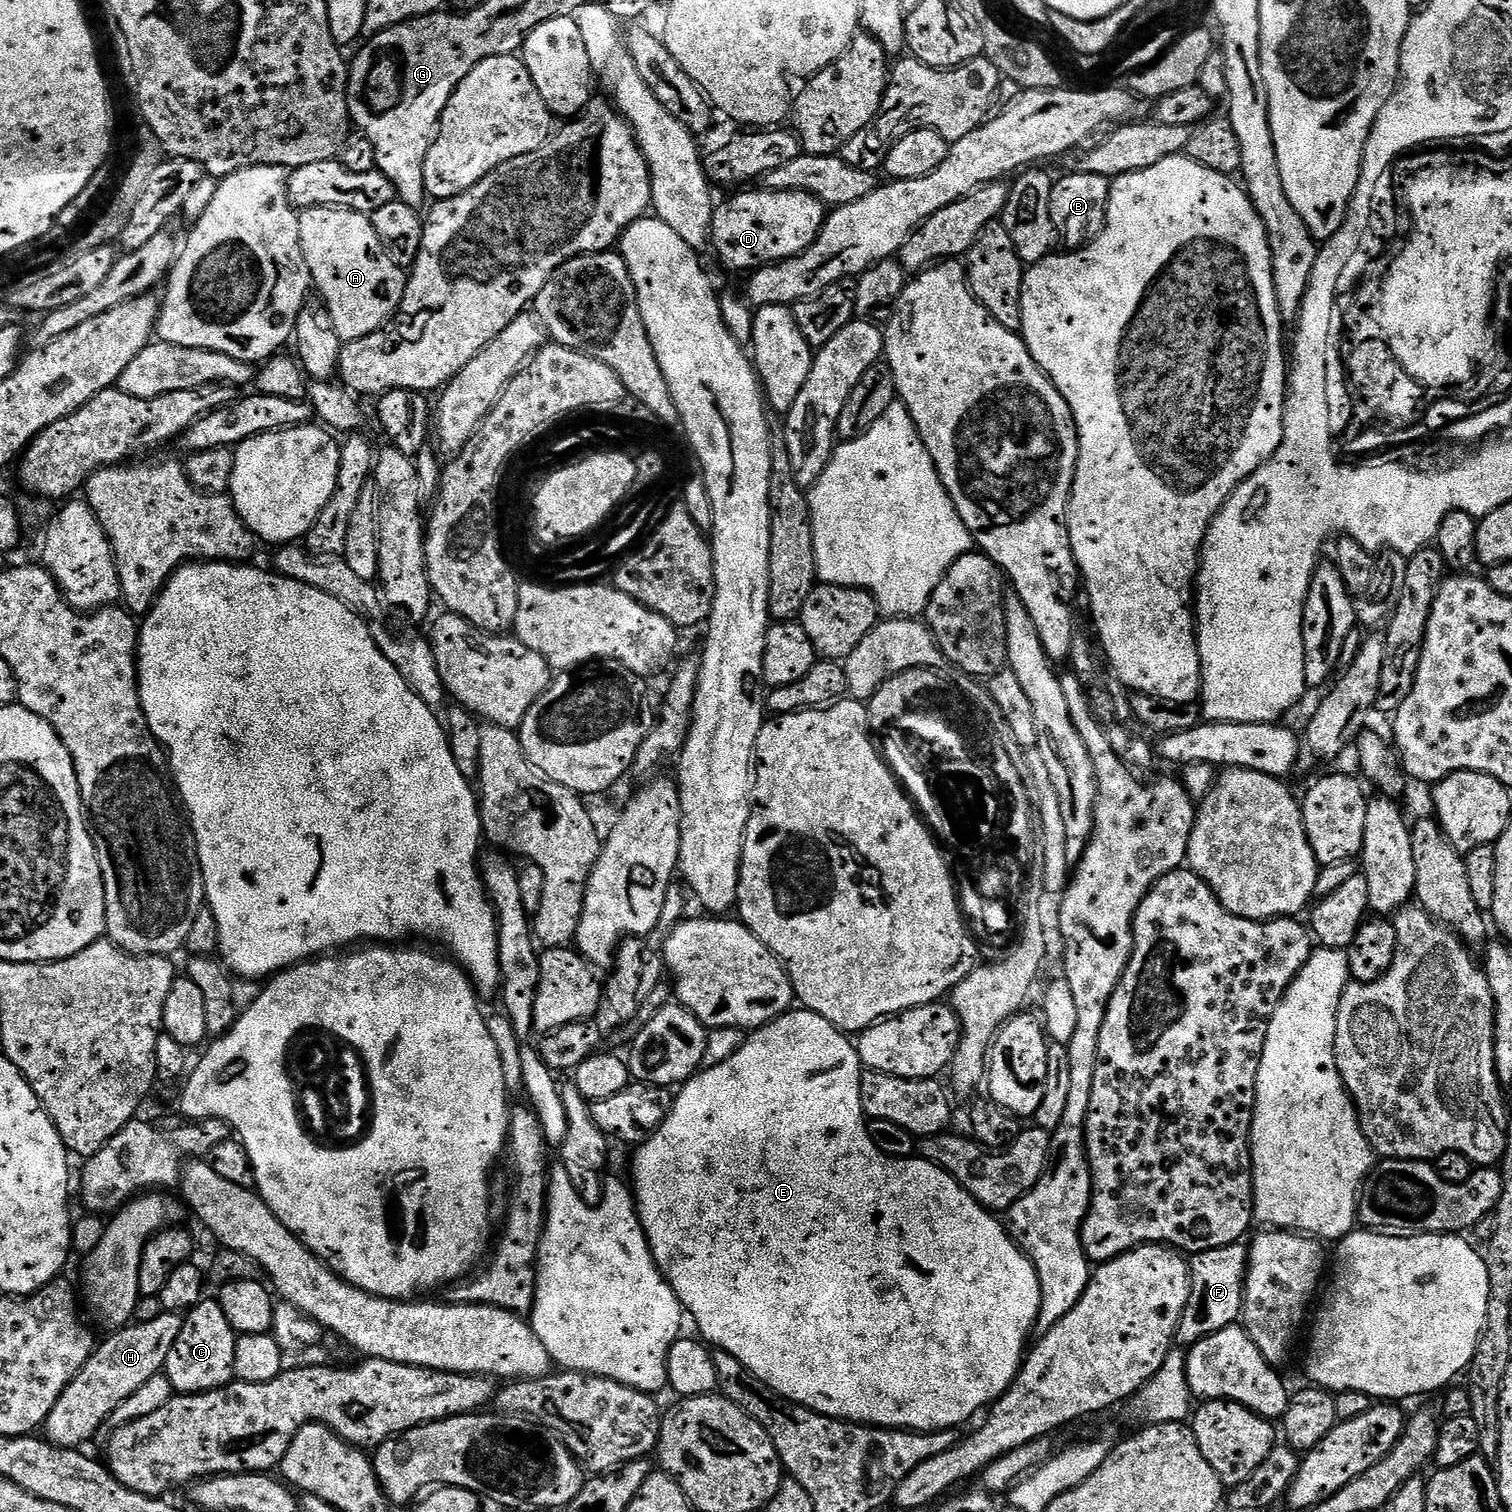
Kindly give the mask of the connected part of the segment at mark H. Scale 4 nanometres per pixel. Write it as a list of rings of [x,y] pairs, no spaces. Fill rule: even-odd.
[[[165,1312],[154,1322],[129,1323],[115,1329],[113,1336],[101,1339],[96,1351],[82,1366],[82,1370],[72,1379],[70,1386],[58,1398],[54,1410],[50,1410],[47,1420],[42,1425],[43,1435],[48,1443],[58,1448],[79,1449],[97,1431],[103,1429],[104,1423],[134,1394],[134,1390],[146,1386],[150,1378],[161,1375],[166,1358],[170,1358],[170,1350],[178,1334],[182,1331],[184,1316],[178,1312]],[[45,1432],[45,1433],[44,1433]]]

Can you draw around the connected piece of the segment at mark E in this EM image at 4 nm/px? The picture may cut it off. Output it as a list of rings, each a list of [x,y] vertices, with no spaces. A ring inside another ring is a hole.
[[[789,1010],[777,1020],[772,1020],[764,1027],[755,1029],[745,1039],[743,1046],[730,1058],[726,1058],[726,1062],[713,1068],[704,1068],[692,1079],[685,1080],[679,1091],[675,1093],[666,1122],[662,1122],[660,1129],[635,1149],[636,1157],[632,1160],[632,1176],[636,1179],[634,1195],[652,1257],[658,1270],[668,1280],[676,1297],[680,1299],[680,1305],[684,1307],[691,1323],[692,1320],[696,1323],[697,1330],[701,1332],[699,1335],[713,1349],[721,1348],[728,1358],[742,1362],[742,1366],[746,1366],[746,1370],[750,1370],[754,1378],[762,1378],[762,1382],[766,1382],[770,1390],[778,1390],[782,1398],[790,1398],[790,1402],[798,1402],[818,1414],[826,1414],[839,1420],[850,1420],[854,1424],[871,1424],[873,1428],[903,1428],[910,1432],[942,1432],[959,1429],[959,1424],[966,1423],[979,1408],[984,1410],[995,1404],[997,1398],[1015,1382],[1017,1374],[1020,1373],[1020,1365],[1026,1359],[1026,1349],[1030,1344],[1028,1335],[1030,1337],[1033,1335],[1036,1319],[1040,1317],[1040,1304],[1043,1302],[1039,1275],[1031,1258],[1008,1235],[1007,1227],[1001,1221],[999,1224],[996,1221],[999,1219],[989,1209],[983,1208],[949,1172],[923,1158],[896,1160],[893,1156],[884,1156],[882,1150],[874,1146],[872,1136],[868,1133],[868,1120],[862,1110],[862,1090],[860,1089],[862,1065],[855,1043],[839,1028],[826,1022],[826,1018],[807,1010],[796,1011]]]

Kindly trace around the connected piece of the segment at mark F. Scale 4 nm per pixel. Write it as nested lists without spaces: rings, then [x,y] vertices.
[[[1241,1242],[1222,1246],[1218,1250],[1198,1252],[1191,1257],[1192,1289],[1178,1333],[1181,1345],[1197,1344],[1218,1330],[1233,1327],[1241,1319],[1244,1310],[1244,1280],[1248,1276],[1248,1250],[1249,1245]]]

